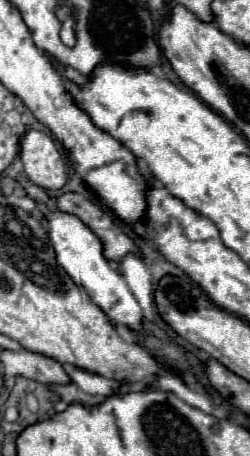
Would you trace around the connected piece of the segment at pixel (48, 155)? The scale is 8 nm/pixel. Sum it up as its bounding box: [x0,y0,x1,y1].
[20,130,66,190]

